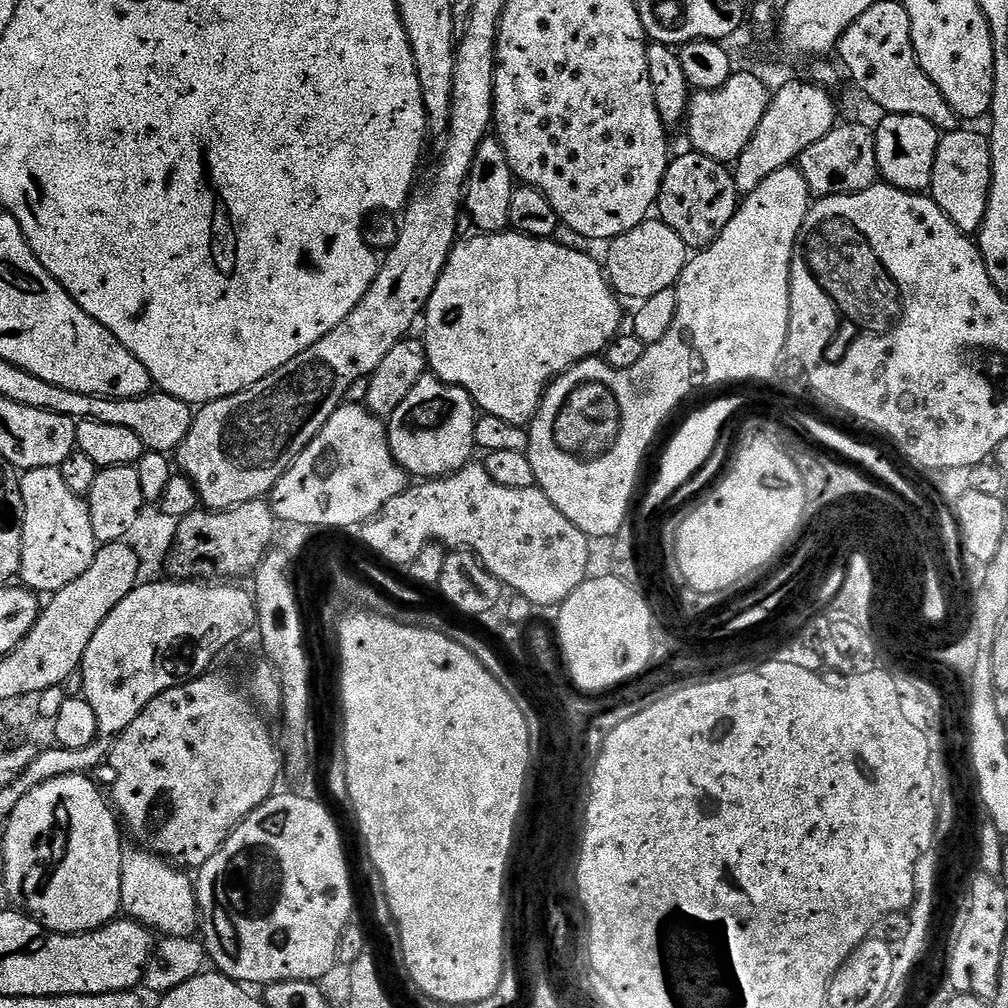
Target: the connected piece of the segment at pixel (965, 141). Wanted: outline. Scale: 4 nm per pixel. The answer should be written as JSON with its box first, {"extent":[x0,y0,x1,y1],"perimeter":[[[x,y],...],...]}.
{"extent":[930,132,992,234],"perimeter":[[[945,132],[940,137],[938,154],[934,158],[934,174],[930,195],[940,209],[965,234],[979,233],[986,218],[988,195],[992,185],[992,145],[980,132]]]}

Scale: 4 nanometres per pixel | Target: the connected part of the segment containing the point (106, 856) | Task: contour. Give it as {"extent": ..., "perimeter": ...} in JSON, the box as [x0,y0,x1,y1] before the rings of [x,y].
{"extent":[4,775,122,936],"perimeter":[[[63,775],[42,786],[34,786],[34,790],[30,790],[30,794],[23,796],[18,806],[14,806],[4,831],[4,888],[16,900],[24,896],[28,903],[27,911],[48,931],[75,936],[81,932],[98,930],[121,915],[122,828],[105,793],[103,796],[96,789],[89,775]]]}

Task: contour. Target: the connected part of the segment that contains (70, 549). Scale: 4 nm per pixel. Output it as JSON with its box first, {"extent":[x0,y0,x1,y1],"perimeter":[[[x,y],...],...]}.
{"extent":[19,468,98,594],"perimeter":[[[59,468],[27,469],[20,476],[20,489],[24,503],[24,529],[19,579],[23,587],[37,594],[51,594],[70,586],[74,578],[82,578],[82,574],[90,570],[90,562],[94,562],[98,545],[94,538],[94,526],[90,526],[90,510],[82,497],[66,487]]]}

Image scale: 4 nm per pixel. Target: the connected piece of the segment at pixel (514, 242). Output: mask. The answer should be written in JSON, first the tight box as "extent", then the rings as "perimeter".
{"extent":[422,230,624,426],"perimeter":[[[505,230],[491,234],[472,234],[469,240],[463,240],[453,244],[452,253],[448,255],[446,266],[428,299],[428,307],[422,313],[422,328],[424,324],[422,339],[428,355],[428,367],[431,375],[437,376],[442,382],[453,384],[469,392],[481,413],[502,418],[502,422],[521,426],[531,425],[533,418],[536,417],[536,411],[540,408],[544,393],[548,390],[548,385],[578,362],[599,357],[608,343],[621,331],[620,319],[624,316],[623,310],[620,309],[621,297],[608,283],[605,269],[601,261],[599,264],[595,260],[595,255],[570,250],[570,246],[562,246],[555,238],[539,240],[524,236],[520,232]]]}

